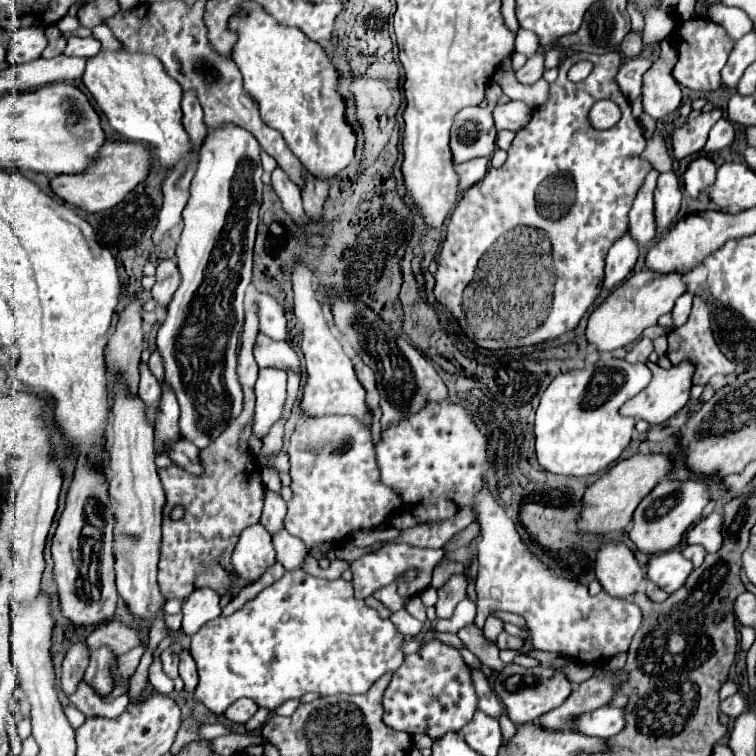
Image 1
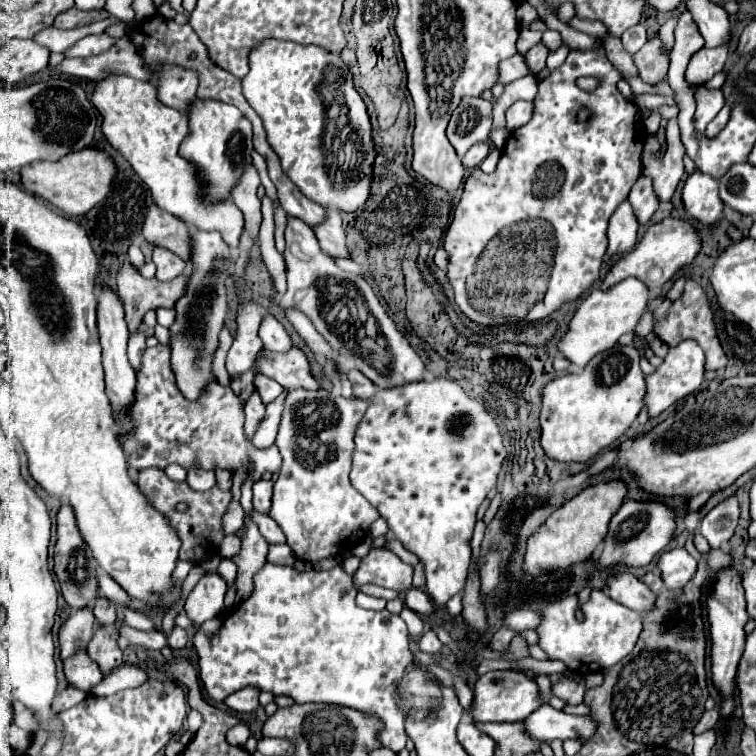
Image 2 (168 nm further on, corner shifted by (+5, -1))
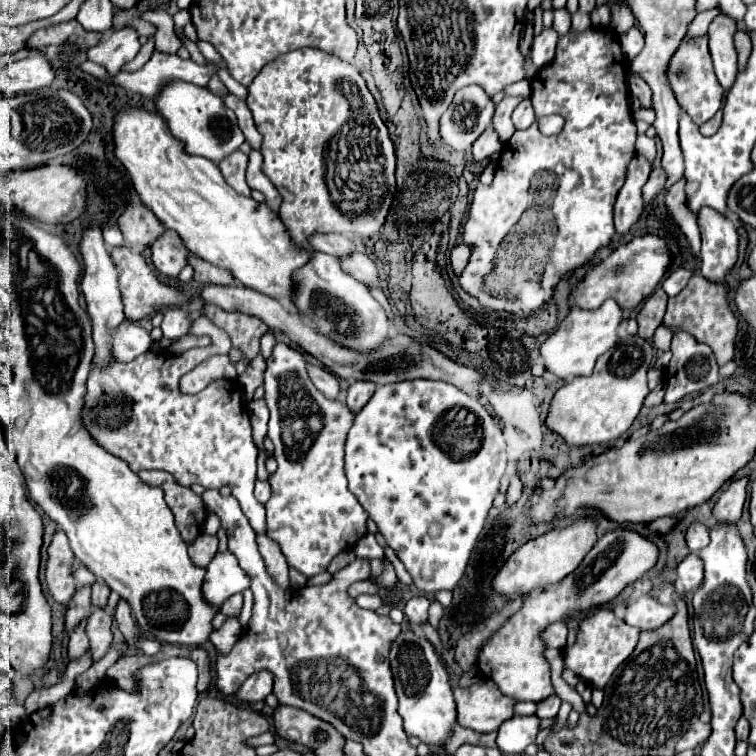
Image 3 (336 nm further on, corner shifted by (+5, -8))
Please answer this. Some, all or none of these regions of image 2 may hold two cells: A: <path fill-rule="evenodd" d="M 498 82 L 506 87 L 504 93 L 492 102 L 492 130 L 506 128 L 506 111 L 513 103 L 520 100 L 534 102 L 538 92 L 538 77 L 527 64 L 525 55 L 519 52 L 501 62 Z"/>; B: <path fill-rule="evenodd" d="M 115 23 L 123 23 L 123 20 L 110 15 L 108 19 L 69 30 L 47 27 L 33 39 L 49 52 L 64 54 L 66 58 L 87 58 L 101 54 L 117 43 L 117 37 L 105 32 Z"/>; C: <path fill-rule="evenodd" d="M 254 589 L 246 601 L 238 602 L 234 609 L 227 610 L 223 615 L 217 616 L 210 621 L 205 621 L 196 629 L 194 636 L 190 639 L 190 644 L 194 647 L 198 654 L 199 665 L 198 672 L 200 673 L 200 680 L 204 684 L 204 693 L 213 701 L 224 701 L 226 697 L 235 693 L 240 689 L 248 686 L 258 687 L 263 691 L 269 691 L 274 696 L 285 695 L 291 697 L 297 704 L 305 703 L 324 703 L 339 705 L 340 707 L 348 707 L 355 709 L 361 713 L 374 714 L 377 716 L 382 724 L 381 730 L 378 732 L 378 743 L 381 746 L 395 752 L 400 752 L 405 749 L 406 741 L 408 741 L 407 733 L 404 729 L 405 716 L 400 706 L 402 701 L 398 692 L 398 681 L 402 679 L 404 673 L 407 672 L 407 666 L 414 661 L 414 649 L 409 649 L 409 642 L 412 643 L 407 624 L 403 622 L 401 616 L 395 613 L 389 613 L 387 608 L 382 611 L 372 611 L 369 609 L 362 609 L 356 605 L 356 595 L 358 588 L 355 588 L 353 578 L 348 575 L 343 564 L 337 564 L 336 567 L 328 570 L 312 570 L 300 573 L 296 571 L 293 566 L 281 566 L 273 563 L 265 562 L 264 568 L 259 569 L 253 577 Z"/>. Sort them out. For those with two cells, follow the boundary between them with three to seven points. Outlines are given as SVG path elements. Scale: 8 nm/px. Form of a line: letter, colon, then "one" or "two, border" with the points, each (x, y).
A: two, border (534, 75), (521, 76), (506, 86)
B: two, border (104, 32), (82, 36), (64, 53)
C: one

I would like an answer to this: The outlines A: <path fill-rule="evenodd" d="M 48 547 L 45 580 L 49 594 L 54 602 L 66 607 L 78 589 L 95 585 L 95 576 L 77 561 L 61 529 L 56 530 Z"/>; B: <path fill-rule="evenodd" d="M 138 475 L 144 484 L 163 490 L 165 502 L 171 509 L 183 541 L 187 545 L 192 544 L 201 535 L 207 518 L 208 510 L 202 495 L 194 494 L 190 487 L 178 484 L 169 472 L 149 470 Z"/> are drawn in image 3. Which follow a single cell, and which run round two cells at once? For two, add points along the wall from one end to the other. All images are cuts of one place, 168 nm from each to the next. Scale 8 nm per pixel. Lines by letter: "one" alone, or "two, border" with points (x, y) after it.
A: two, border (78, 562), (73, 570), (75, 584), (78, 588)
B: one

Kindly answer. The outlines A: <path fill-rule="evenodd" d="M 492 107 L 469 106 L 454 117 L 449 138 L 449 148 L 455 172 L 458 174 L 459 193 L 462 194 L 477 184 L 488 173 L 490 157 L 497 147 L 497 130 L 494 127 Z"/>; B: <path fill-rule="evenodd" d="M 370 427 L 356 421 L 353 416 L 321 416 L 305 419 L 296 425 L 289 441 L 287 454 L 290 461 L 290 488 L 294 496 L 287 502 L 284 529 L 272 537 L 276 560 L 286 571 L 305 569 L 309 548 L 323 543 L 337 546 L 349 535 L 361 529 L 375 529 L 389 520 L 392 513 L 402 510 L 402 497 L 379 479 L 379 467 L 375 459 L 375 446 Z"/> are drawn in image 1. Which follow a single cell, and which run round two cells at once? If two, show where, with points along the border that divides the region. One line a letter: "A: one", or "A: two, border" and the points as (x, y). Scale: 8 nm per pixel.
A: two, border (489, 158), (487, 156), (473, 157), (455, 165)
B: two, border (284, 529), (297, 537), (308, 549)

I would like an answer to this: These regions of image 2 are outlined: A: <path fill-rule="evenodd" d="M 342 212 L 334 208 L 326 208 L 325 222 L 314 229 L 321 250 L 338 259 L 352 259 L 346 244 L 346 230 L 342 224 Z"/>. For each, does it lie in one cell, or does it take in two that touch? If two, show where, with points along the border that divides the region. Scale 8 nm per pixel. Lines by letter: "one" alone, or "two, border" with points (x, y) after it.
A: one

